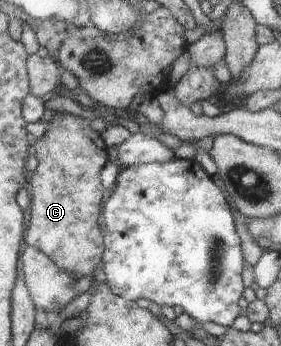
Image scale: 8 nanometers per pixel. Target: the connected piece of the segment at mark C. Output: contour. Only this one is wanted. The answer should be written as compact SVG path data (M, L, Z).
M56 111L45 133L35 141L38 166L34 172L28 174L27 179L28 187L31 185L31 197L23 243L42 251L72 278L93 275L97 263L102 261L104 252L102 231L98 228L97 219L102 213L101 201L107 194L99 174L108 161L108 152L101 134L94 131L89 124L89 119L83 116Z

